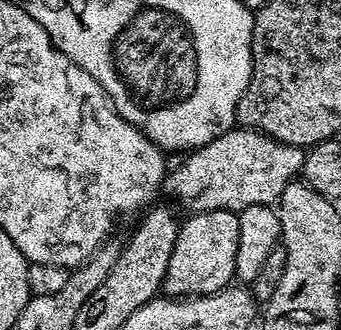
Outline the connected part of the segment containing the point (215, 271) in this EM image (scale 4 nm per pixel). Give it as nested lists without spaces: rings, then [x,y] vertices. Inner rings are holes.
[[[207,210],[186,215],[179,224],[171,262],[167,262],[164,295],[169,298],[210,296],[221,288],[230,287],[235,280],[235,250],[239,250],[238,213]]]

